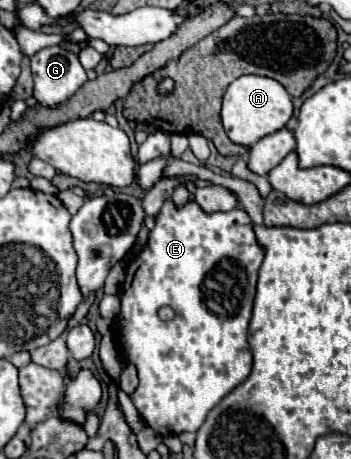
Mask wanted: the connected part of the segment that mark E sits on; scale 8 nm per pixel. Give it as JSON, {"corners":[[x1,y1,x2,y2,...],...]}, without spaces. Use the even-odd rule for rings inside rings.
{"corners":[[166,200,162,210,158,212,158,220,156,220,156,226,154,230,150,232,148,236,148,242,146,246,142,248,142,252,128,264,128,270,126,270,126,280,122,284,122,290,120,290,120,302,122,302,122,308,120,308,120,316,116,320,116,326,118,326,118,342,120,342,120,348,122,352,126,354,126,358,130,362,136,364,138,368,138,388,136,392,132,394,132,402,134,406,138,408,140,416,144,418,144,422,156,430,160,436,166,436,166,434,182,434,182,432,196,432,200,428,200,424,204,424,208,412,234,388,238,386,240,382,246,380,246,376,250,374,252,370,252,352,250,352,250,346,246,342,246,336,248,336,248,320,252,318,252,300,256,296,256,280,258,280,258,270,260,270,260,264,264,260,264,246,258,244,256,240,256,234,252,230,252,220,250,216,242,210,242,208,234,208,230,212,216,212,216,214,204,214,200,210,200,206,196,202,188,202,182,210,178,210,174,206,172,200],[162,306,170,306,174,308,174,318,168,320,168,322,162,322,158,318,158,308]]}

